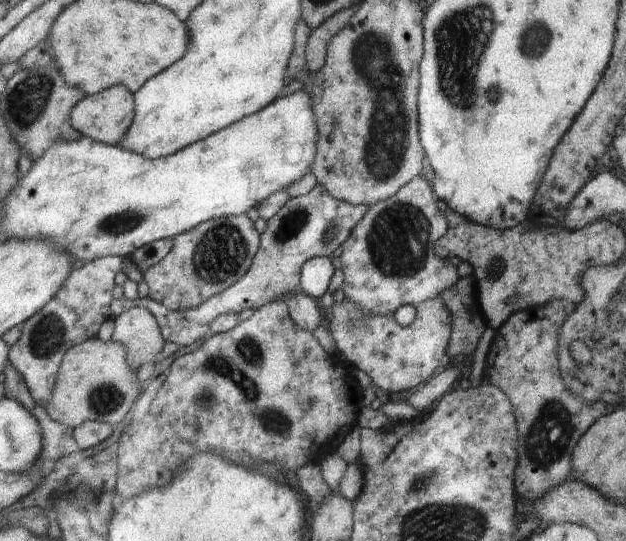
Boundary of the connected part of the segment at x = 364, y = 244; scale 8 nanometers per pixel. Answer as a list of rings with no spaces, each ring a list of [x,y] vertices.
[[[423,177],[413,178],[389,199],[371,204],[368,213],[364,215],[340,249],[344,273],[344,282],[341,287],[344,297],[357,303],[363,312],[371,313],[371,315],[393,314],[402,305],[417,307],[424,301],[437,297],[443,289],[455,285],[459,279],[456,263],[441,259],[435,252],[436,242],[447,231],[447,216],[440,210],[439,205],[435,205],[433,191]]]

